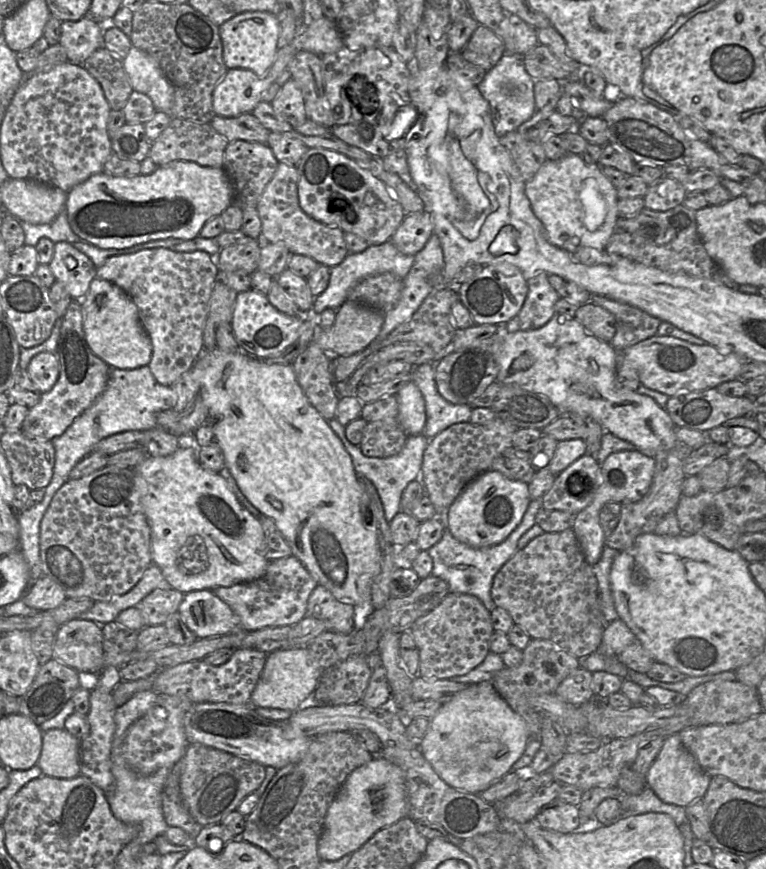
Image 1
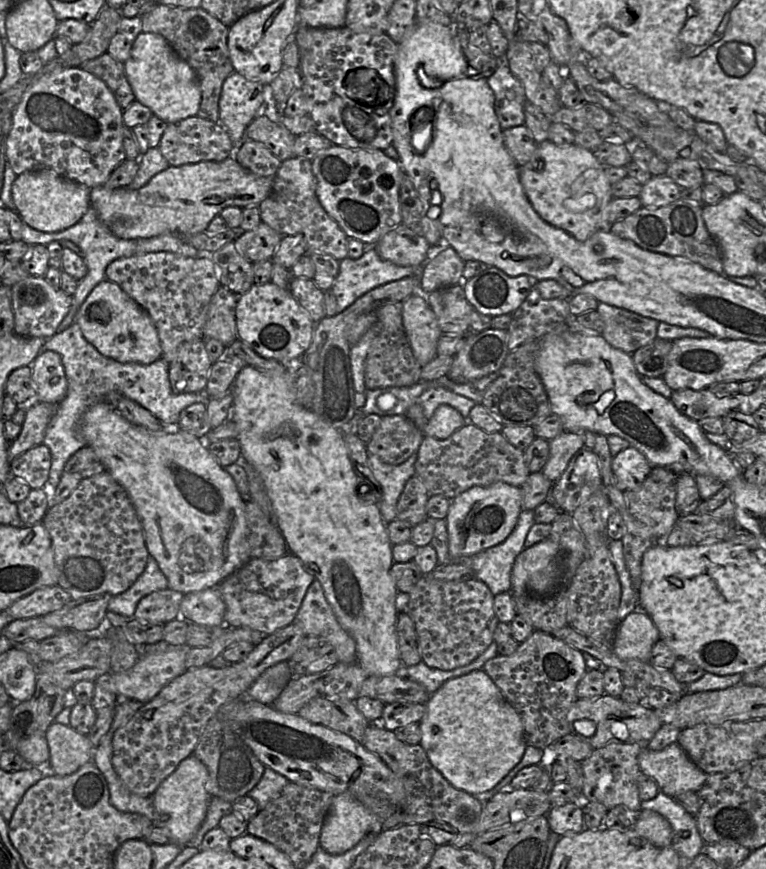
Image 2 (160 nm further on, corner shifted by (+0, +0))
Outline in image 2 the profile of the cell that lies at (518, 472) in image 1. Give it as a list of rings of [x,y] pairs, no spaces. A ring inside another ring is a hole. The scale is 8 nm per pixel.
[[[468,422],[444,440],[424,436],[417,454],[415,473],[429,495],[441,495],[450,500],[473,486],[505,482],[521,487],[531,474],[524,452],[513,446],[501,432],[487,433]]]

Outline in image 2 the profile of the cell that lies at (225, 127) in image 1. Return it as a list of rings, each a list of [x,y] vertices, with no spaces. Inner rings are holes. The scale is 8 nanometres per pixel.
[[[266,115],[254,118],[246,128],[245,138],[264,144],[280,161],[296,157],[296,136]]]

